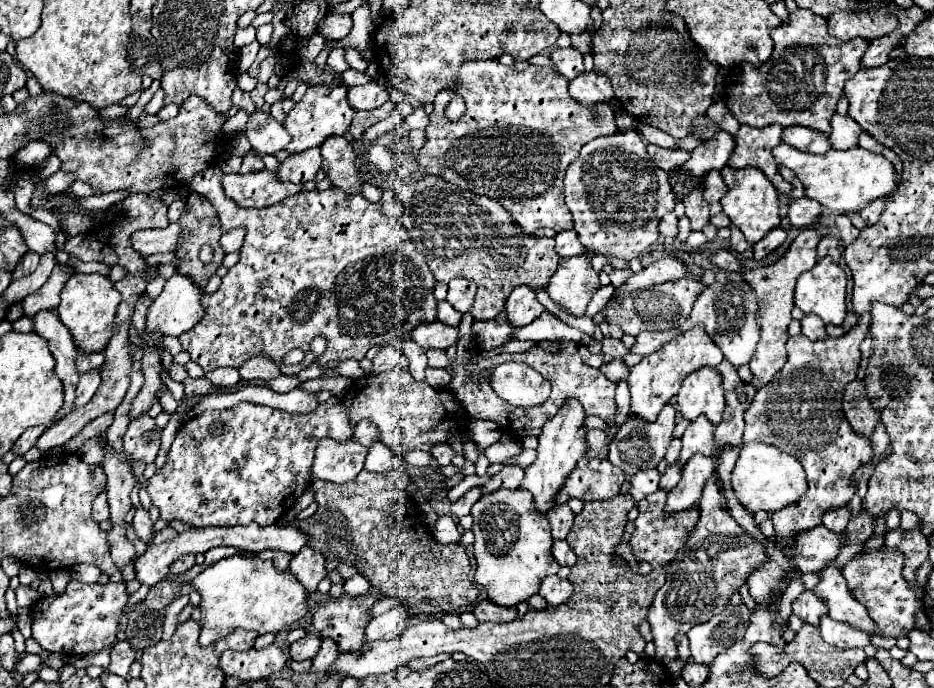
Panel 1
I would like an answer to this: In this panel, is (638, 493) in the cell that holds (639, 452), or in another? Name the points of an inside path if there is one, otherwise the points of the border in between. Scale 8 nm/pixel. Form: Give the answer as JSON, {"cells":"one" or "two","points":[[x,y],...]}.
{"cells":"two","points":[[632,476],[636,474],[636,472],[640,472],[640,470],[649,470],[650,468],[656,468]]}

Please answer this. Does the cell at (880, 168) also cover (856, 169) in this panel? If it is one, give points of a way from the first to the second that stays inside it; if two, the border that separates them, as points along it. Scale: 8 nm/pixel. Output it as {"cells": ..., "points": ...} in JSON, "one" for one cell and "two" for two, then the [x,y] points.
{"cells":"one","points":[[869,173]]}

